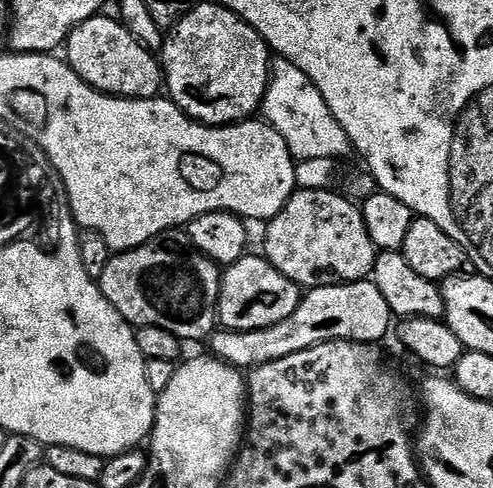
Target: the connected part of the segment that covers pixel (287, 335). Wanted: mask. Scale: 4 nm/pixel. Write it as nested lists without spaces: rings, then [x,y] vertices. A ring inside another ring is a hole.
[[[373,280],[361,282],[337,282],[334,286],[311,286],[303,293],[300,304],[288,320],[259,330],[219,329],[208,339],[209,353],[230,366],[253,368],[272,360],[292,356],[292,352],[304,352],[325,342],[381,343],[386,333],[391,333],[392,315],[388,300]]]

